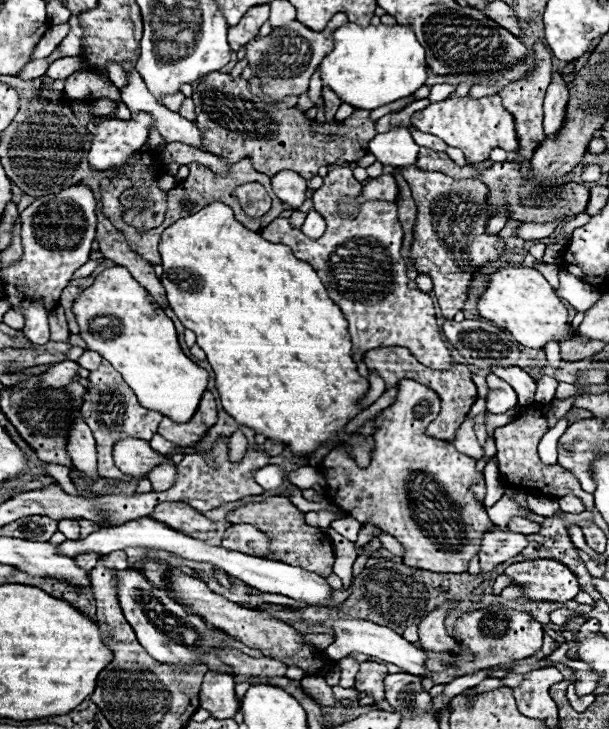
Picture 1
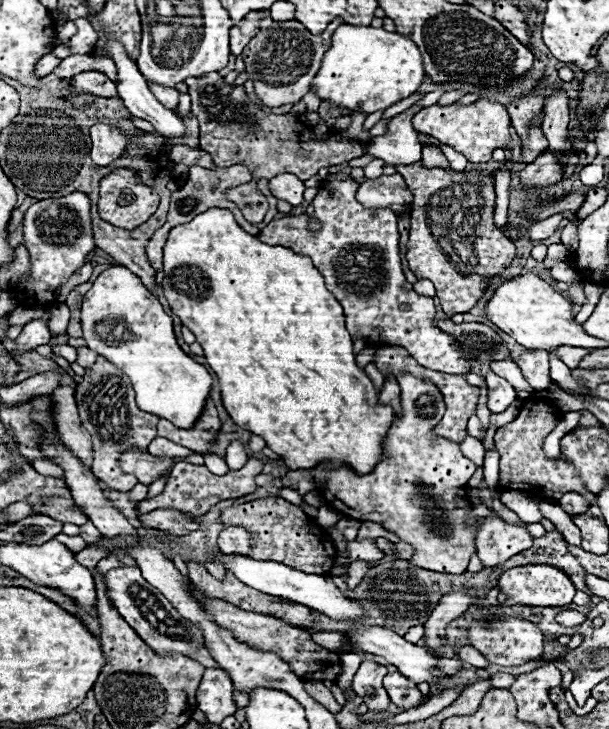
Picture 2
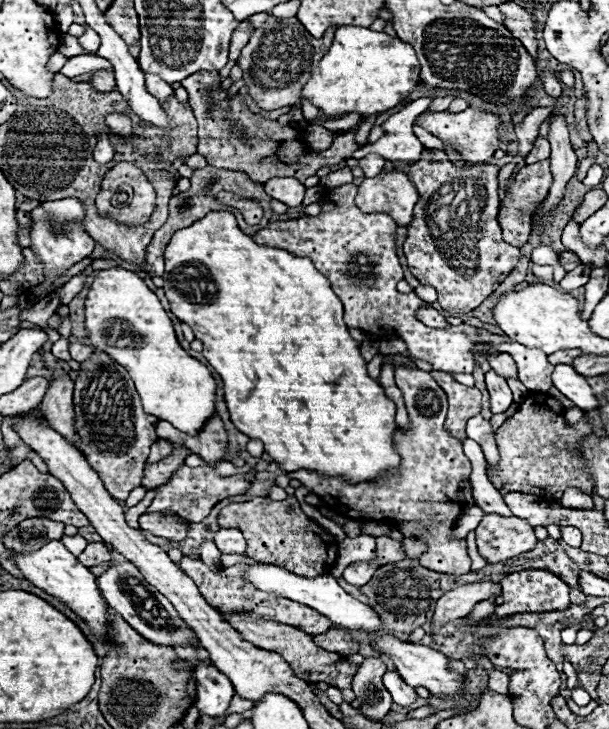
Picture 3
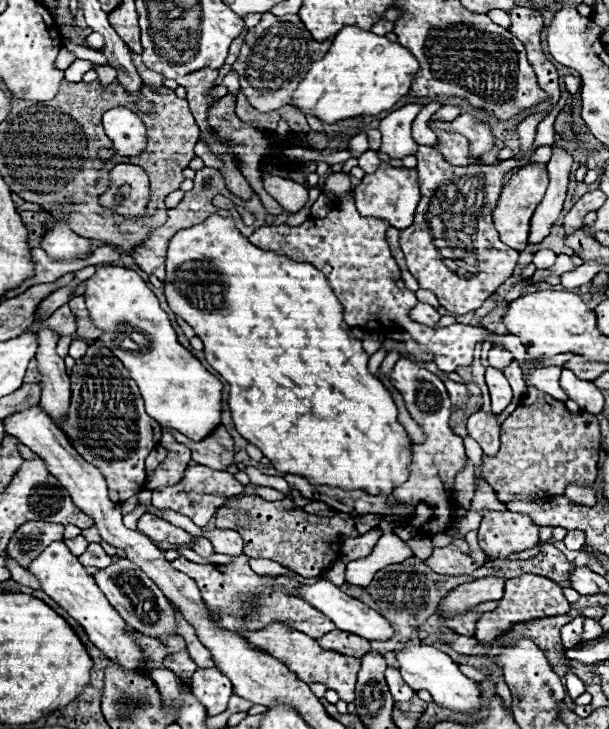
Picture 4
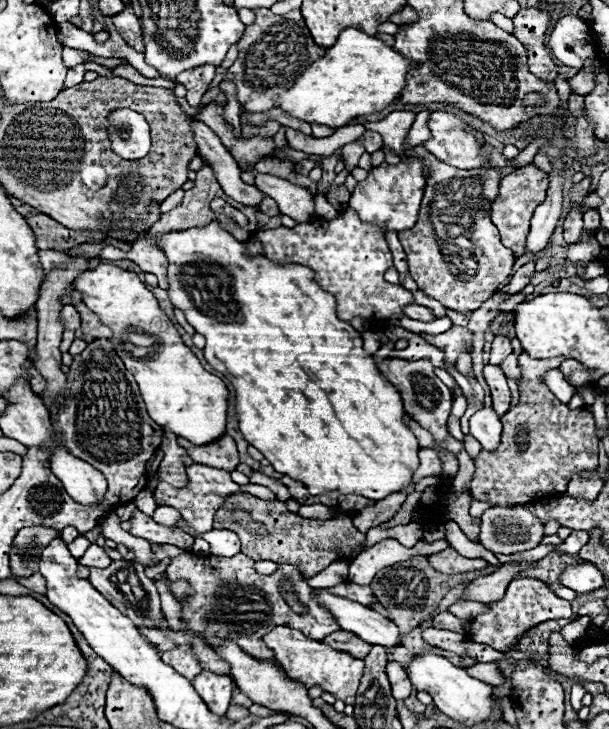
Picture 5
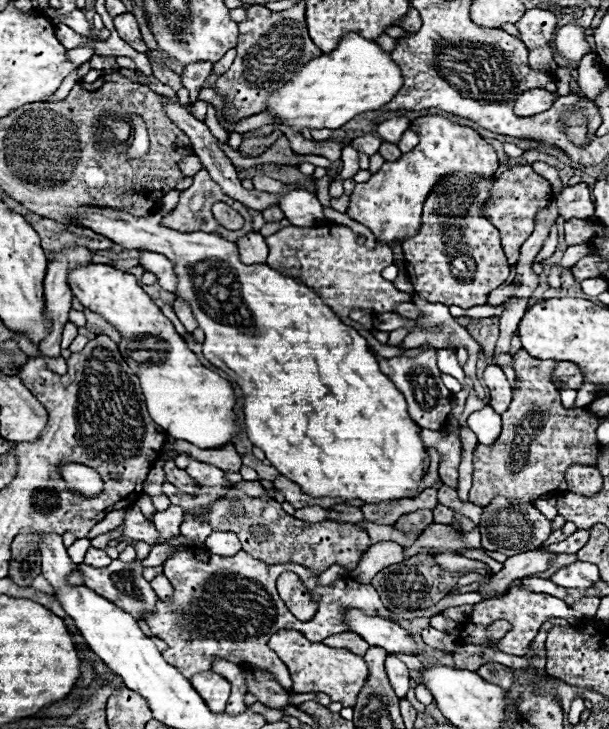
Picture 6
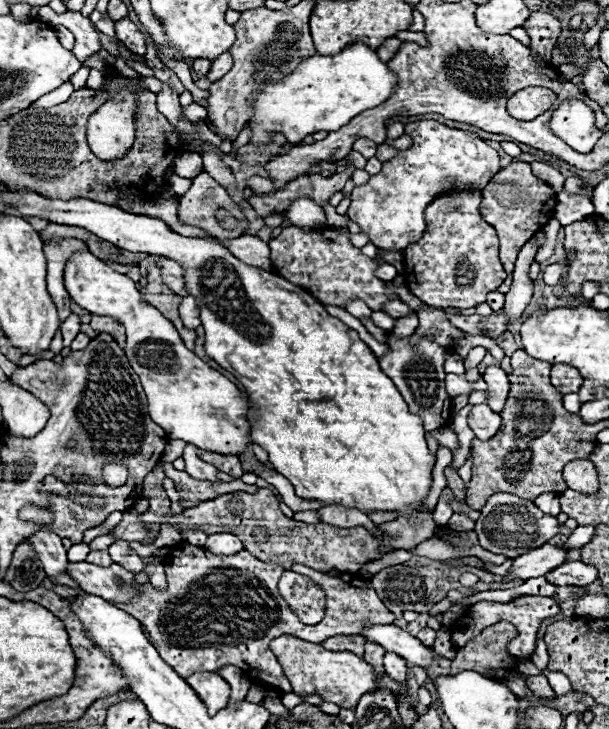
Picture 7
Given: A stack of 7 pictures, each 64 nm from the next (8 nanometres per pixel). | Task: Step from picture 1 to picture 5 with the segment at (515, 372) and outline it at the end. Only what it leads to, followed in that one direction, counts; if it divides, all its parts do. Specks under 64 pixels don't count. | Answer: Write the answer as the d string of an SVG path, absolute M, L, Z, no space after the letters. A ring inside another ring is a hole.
M512 310L502 322L502 330L496 334L496 340L492 342L492 352L490 352L490 364L500 364L504 360L504 356L512 354L512 344L510 344L510 330L512 330L512 318L514 318L516 310Z

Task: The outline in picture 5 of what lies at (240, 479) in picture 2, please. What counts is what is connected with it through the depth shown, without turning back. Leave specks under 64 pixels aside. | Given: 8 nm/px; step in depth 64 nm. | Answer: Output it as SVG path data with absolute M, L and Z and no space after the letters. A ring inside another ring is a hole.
M192 464L188 466L188 488L174 488L166 482L160 482L158 488L156 488L156 502L164 502L166 506L172 506L176 508L182 518L186 520L188 526L194 528L194 532L198 534L204 534L208 530L212 530L212 518L216 514L216 510L220 508L220 504L224 502L224 498L228 494L234 494L240 490L240 486L236 482L230 480L230 472L226 470L218 470L218 468L212 468L212 466L204 466L204 464Z

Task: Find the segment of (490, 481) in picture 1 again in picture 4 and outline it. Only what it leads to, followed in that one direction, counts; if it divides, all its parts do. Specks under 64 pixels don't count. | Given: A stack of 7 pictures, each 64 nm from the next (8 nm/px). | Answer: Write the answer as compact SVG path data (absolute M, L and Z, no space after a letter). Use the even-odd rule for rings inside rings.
M474 412L468 418L468 436L472 436L484 450L484 454L492 456L500 446L500 424L492 412Z

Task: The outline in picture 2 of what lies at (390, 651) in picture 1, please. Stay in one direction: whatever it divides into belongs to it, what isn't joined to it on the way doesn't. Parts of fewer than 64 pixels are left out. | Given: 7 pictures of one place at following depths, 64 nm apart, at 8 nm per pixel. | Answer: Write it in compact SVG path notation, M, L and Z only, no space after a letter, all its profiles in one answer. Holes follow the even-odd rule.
M370 626L366 630L356 630L356 632L346 632L346 638L350 644L358 646L360 650L364 652L370 652L374 656L382 656L386 658L390 664L394 664L398 668L400 674L404 674L406 678L410 678L412 682L420 684L420 682L428 682L430 686L432 684L442 684L446 682L448 674L440 672L438 670L438 656L430 652L430 648L426 646L418 646L418 644L412 644L412 642L406 642L402 636L398 636L396 632L388 630L388 628L382 628L382 626Z

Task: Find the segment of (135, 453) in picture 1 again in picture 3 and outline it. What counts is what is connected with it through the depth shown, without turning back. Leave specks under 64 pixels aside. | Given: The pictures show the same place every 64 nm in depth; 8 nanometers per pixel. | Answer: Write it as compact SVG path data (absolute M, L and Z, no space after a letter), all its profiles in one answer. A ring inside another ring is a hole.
M172 444L174 446L174 452L160 460L158 464L152 464L144 468L144 478L142 478L142 486L146 490L152 490L152 488L158 488L158 486L164 486L164 482L168 482L168 478L172 478L172 472L176 472L180 466L184 466L184 460L188 458L190 450L180 446L180 444Z

